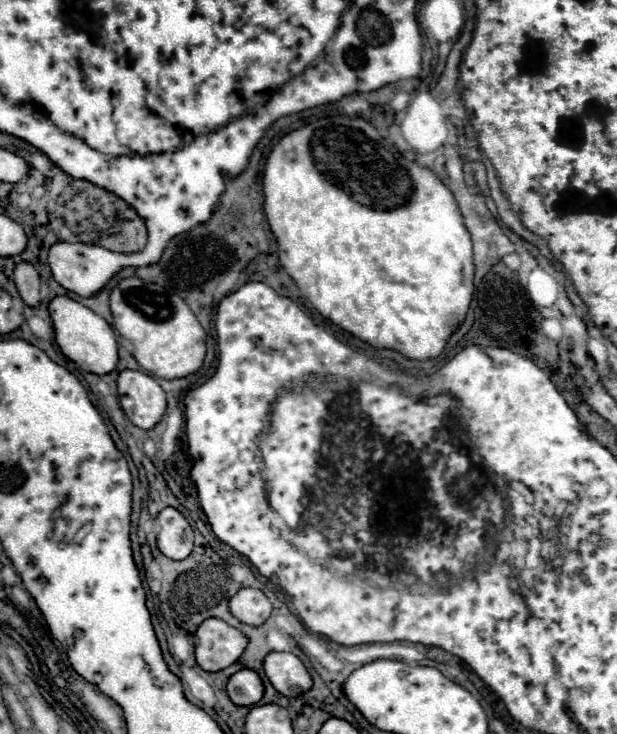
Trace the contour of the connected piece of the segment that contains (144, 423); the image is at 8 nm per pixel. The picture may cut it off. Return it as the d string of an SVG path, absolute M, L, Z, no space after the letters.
M123 370L117 376L117 398L125 416L139 428L153 428L165 412L163 388L153 376L139 370Z

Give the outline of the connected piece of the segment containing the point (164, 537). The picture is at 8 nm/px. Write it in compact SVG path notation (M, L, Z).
M165 508L157 516L159 534L157 548L163 556L171 560L185 560L193 550L193 528L181 512L175 508Z

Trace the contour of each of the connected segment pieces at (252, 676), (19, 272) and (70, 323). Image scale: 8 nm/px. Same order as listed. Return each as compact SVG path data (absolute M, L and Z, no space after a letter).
M239 670L227 682L227 694L237 706L253 706L263 696L263 682L253 670Z
M19 262L13 272L13 280L25 304L37 306L39 304L39 274L29 262Z
M55 296L49 302L49 312L55 328L55 342L69 360L73 360L79 368L99 376L115 370L117 364L115 332L101 316L97 316L93 310L89 310L87 306L69 296Z

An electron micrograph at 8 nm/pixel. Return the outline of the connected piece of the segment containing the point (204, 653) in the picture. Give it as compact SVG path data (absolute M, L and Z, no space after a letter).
M207 618L195 632L195 660L205 672L219 672L239 660L247 638L219 618Z

